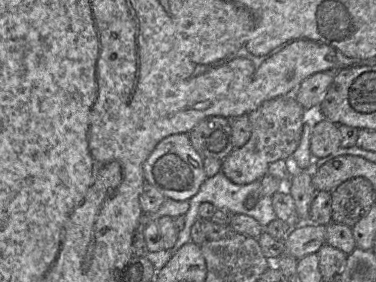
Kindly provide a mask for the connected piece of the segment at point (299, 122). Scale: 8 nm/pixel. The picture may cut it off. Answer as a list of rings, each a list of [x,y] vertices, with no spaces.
[[[285,95],[264,101],[257,109],[248,113],[251,125],[249,140],[234,150],[221,162],[221,171],[235,184],[260,181],[268,174],[269,165],[285,160],[297,149],[303,131],[304,108],[293,95]]]

